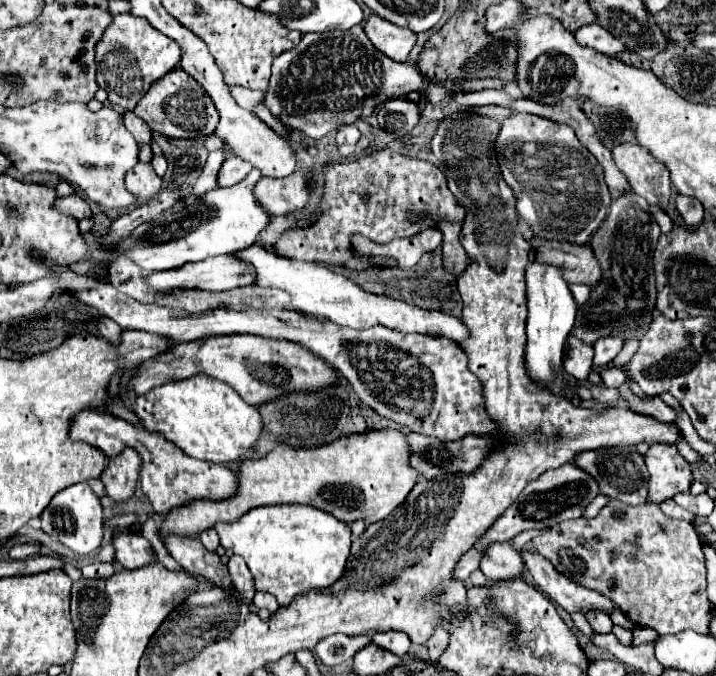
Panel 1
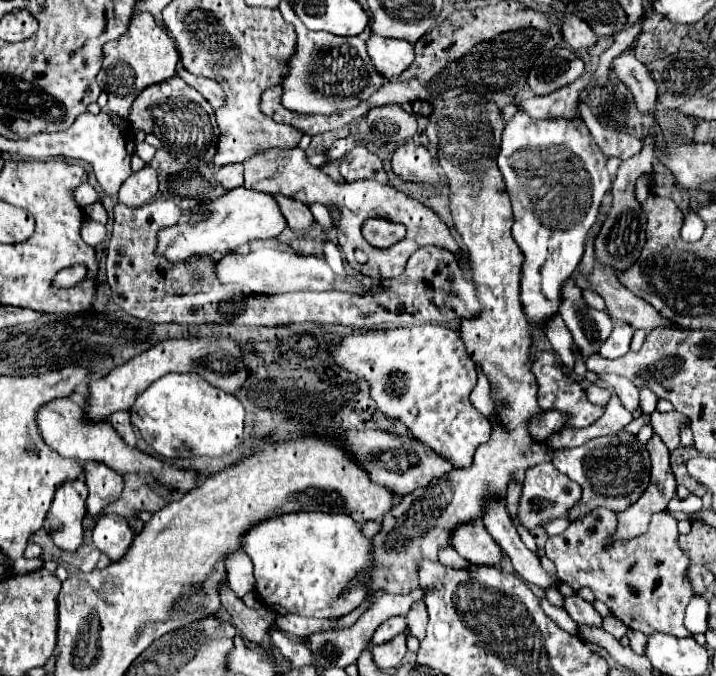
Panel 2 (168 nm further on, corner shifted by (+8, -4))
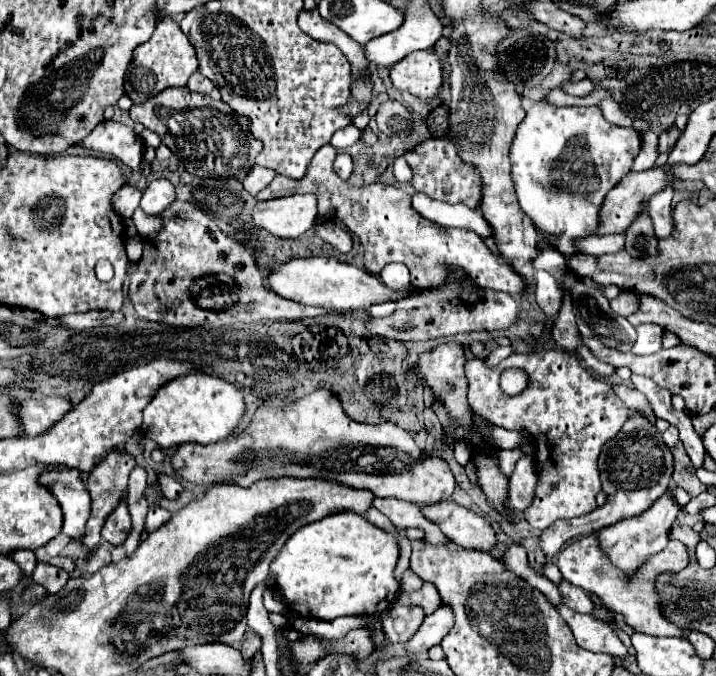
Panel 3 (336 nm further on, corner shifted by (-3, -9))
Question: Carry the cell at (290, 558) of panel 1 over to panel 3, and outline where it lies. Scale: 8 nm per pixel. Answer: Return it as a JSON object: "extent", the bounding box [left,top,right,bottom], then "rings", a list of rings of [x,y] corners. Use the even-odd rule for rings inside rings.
{"extent":[271,511,399,621],"rings":[[[351,511],[301,527],[271,563],[283,599],[301,617],[323,621],[341,615],[375,615],[393,605],[399,581],[393,571],[399,559],[397,539]],[[387,599],[387,605],[379,605]]]}

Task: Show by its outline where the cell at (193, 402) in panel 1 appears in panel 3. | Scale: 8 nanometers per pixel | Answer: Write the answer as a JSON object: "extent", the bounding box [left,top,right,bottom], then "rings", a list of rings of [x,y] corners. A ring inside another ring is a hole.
{"extent":[141,373,245,449],"rings":[[[209,373],[179,375],[159,387],[151,403],[143,409],[141,433],[165,449],[173,449],[181,443],[217,443],[239,427],[245,413],[243,395],[239,389]]]}

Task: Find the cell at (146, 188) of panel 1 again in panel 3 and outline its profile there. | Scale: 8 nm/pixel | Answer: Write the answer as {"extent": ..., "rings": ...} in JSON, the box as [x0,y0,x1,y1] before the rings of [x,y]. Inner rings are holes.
{"extent":[141,179,175,215],"rings":[[[155,179],[143,191],[141,209],[155,215],[155,213],[163,213],[163,209],[167,209],[173,201],[175,201],[173,185],[167,179]]]}

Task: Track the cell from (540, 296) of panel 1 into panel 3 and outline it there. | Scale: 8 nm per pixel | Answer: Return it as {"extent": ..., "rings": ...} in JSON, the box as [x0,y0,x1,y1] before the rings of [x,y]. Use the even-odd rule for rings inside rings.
{"extent":[511,99,641,255],"rings":[[[545,99],[535,101],[527,111],[525,121],[519,125],[511,145],[511,171],[519,205],[531,217],[535,227],[563,255],[577,253],[573,241],[595,233],[599,223],[599,207],[607,191],[611,191],[611,187],[615,187],[615,183],[631,171],[639,149],[641,135],[631,127],[607,123],[599,107],[555,107]]]}

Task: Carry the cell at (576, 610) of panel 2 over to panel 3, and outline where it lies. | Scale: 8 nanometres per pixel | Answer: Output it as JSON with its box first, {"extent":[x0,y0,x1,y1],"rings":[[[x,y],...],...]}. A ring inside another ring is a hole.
{"extent":[559,579,593,613],"rings":[[[563,579],[559,583],[559,591],[563,595],[563,603],[567,607],[571,607],[573,611],[579,611],[579,613],[591,613],[593,611],[593,601],[591,601],[589,593],[585,593],[583,589],[579,589],[579,587],[575,587]]]}

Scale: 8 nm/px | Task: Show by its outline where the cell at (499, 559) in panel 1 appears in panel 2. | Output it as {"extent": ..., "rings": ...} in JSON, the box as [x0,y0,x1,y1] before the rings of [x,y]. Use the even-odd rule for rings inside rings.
{"extent":[452,524,502,566],"rings":[[[462,524],[452,538],[454,550],[474,566],[500,566],[502,550],[482,524]]]}

